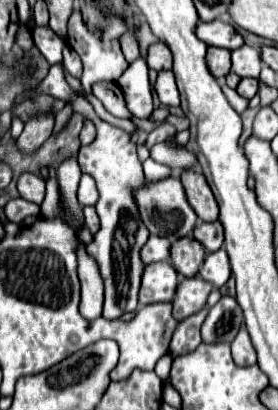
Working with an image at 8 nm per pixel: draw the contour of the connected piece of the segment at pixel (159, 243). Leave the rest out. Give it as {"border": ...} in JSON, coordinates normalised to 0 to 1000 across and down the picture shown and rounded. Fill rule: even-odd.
{"border":[[[547,573],[532,583],[532,593],[511,602],[504,622],[511,622],[511,637],[525,641],[568,641],[568,637],[604,637],[604,617],[612,617],[612,602],[619,602],[619,588],[604,588],[604,578],[561,578]]]}

